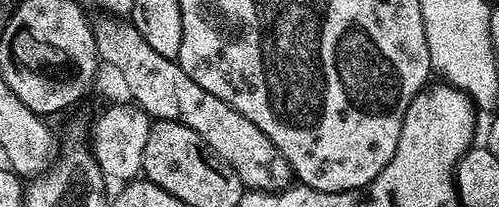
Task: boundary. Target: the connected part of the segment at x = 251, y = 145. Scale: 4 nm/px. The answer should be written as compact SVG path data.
M99 17L94 20L95 40L100 60L107 63L123 78L127 91L132 100L142 107L152 120L168 119L177 121L181 125L189 125L205 141L212 151L217 152L221 158L237 173L243 182L244 188L252 191L281 191L292 186L293 176L287 158L282 155L249 121L249 117L241 117L233 105L221 101L221 97L213 97L185 69L181 69L176 60L161 57L150 45L145 45L141 33L126 18Z

